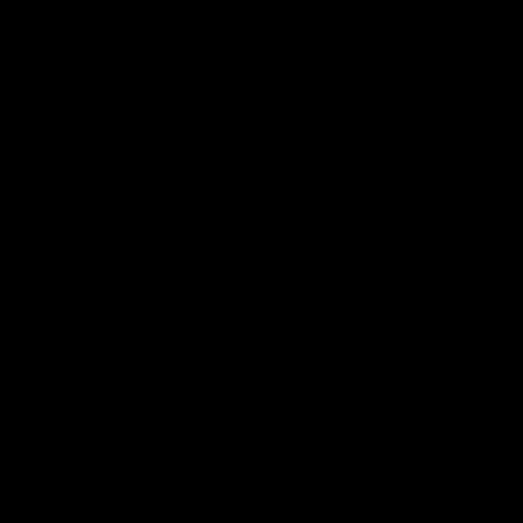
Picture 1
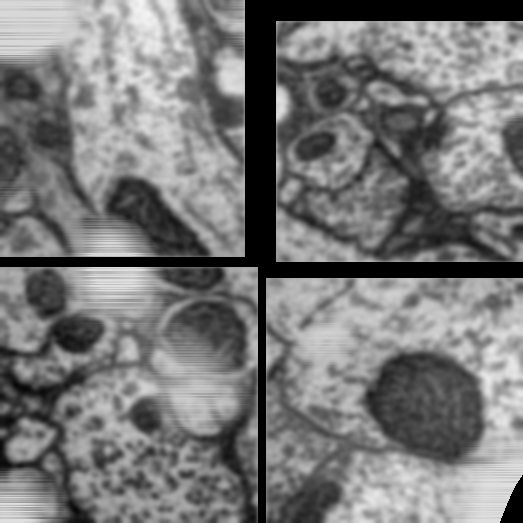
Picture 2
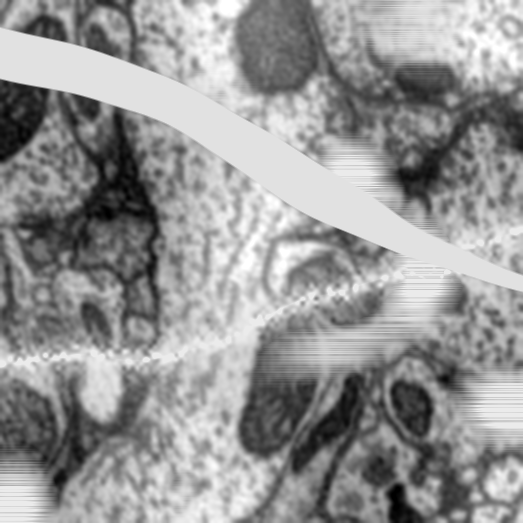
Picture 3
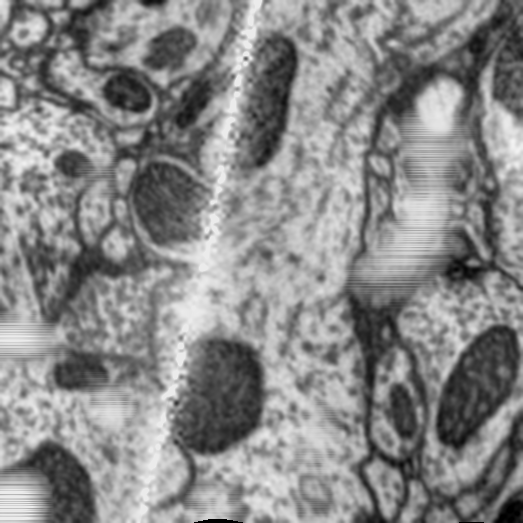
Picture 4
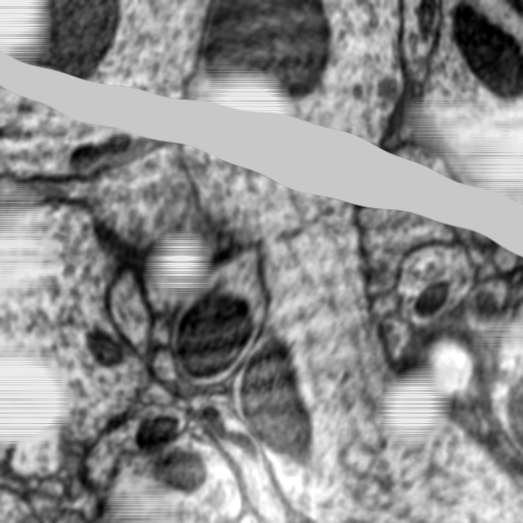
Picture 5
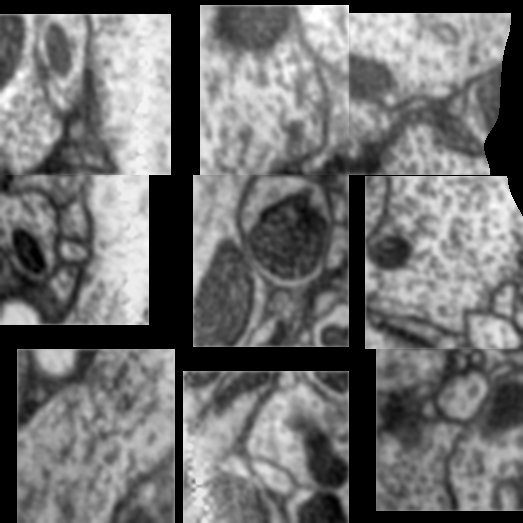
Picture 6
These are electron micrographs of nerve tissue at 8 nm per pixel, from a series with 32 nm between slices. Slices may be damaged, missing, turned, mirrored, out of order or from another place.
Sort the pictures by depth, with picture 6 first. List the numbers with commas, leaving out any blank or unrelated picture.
6, 3, 4, 2, 5

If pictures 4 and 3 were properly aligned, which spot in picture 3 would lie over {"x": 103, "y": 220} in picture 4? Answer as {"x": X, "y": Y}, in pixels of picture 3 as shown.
{"x": 386, "y": 258}

